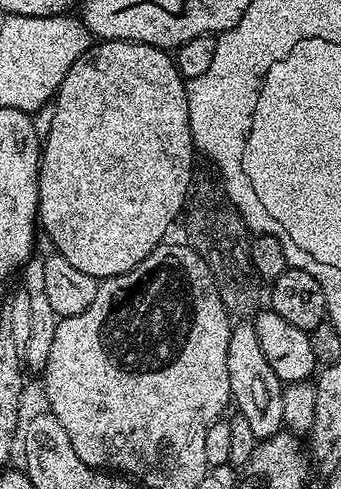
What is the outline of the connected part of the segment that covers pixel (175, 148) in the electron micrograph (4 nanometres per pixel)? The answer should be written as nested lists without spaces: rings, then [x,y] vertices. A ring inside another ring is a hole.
[[[99,41],[88,47],[75,60],[73,67],[69,67],[58,93],[53,98],[53,119],[45,131],[45,140],[41,145],[38,224],[55,244],[54,252],[69,259],[69,263],[73,263],[77,271],[85,271],[85,275],[93,275],[97,279],[121,275],[137,267],[141,259],[148,257],[158,245],[164,244],[166,237],[163,236],[170,231],[171,224],[178,217],[180,220],[192,192],[191,172],[195,169],[195,157],[197,158],[197,150],[189,127],[187,81],[179,73],[174,56],[166,49],[136,41]]]

